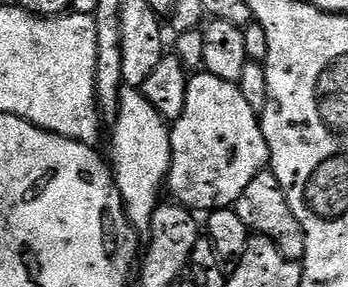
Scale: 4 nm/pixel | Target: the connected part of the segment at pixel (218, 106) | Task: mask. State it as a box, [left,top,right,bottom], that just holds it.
[168,73,270,213]

